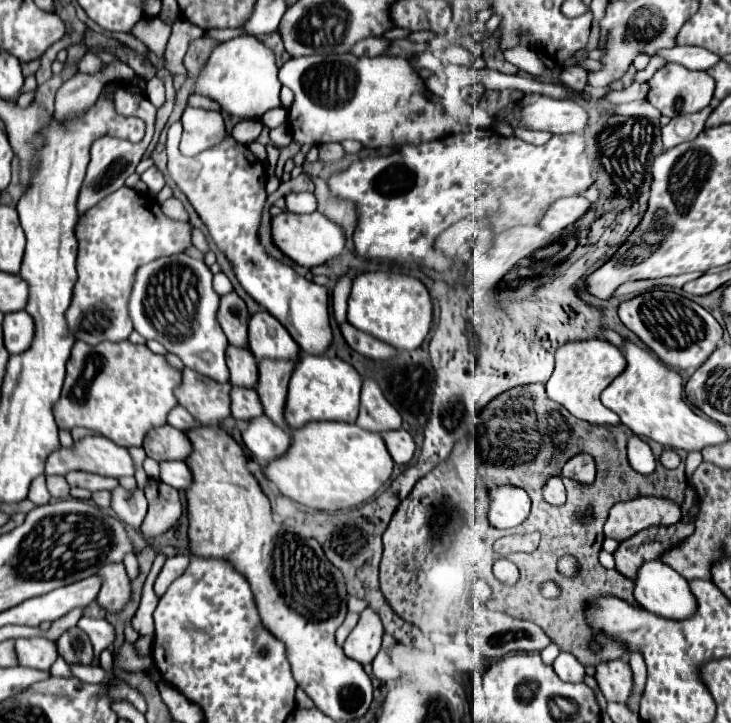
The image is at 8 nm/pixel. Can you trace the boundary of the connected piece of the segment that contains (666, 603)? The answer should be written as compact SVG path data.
M648 561L638 569L638 575L634 579L634 599L648 611L666 619L688 619L692 613L696 613L696 599L690 593L688 581L684 581L682 575L668 569L668 565L660 561Z

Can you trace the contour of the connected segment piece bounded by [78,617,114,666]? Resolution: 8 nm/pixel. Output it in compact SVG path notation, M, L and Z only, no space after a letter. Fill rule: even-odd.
M82 617L78 621L78 627L82 631L86 631L86 635L90 637L90 641L94 645L93 666L100 666L99 656L101 652L108 649L114 641L114 627L106 619L90 619L90 617Z

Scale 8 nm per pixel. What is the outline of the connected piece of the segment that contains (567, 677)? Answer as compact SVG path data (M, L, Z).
M560 653L554 659L552 669L562 681L570 681L570 683L580 683L586 675L582 663L576 663L576 659L572 659L572 655L568 655L568 653Z

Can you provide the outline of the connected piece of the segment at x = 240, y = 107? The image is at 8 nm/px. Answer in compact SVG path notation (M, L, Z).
M240 35L220 43L212 51L196 83L196 93L218 101L222 105L222 111L230 115L236 115L240 119L260 119L266 111L282 107L278 97L280 87L282 85L278 81L278 67L274 61L274 53L256 37Z

